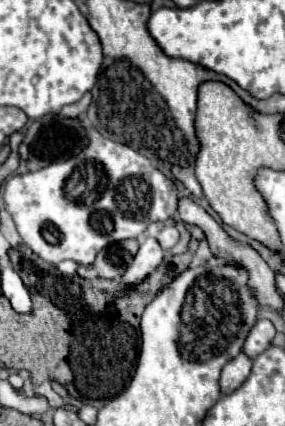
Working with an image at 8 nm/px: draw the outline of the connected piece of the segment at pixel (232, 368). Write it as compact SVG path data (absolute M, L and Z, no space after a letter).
M241 352L237 358L227 362L221 372L221 382L219 382L221 394L227 396L227 394L235 392L243 384L243 380L247 380L249 372L251 372L251 360Z

